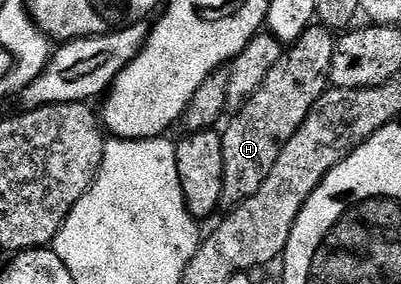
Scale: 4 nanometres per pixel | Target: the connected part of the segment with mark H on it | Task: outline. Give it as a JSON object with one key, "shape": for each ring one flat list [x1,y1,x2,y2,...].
{"shape":[[312,24,297,39,284,49,283,55,273,64,269,76,261,88,244,106,234,111,231,123,226,123,227,130,222,131,223,155,225,156,225,176,223,177,222,205,227,208,239,206,261,184,265,184,277,156,285,144,305,124,305,116,317,104,317,100,329,89,331,64,335,51,336,35,322,24]]}

